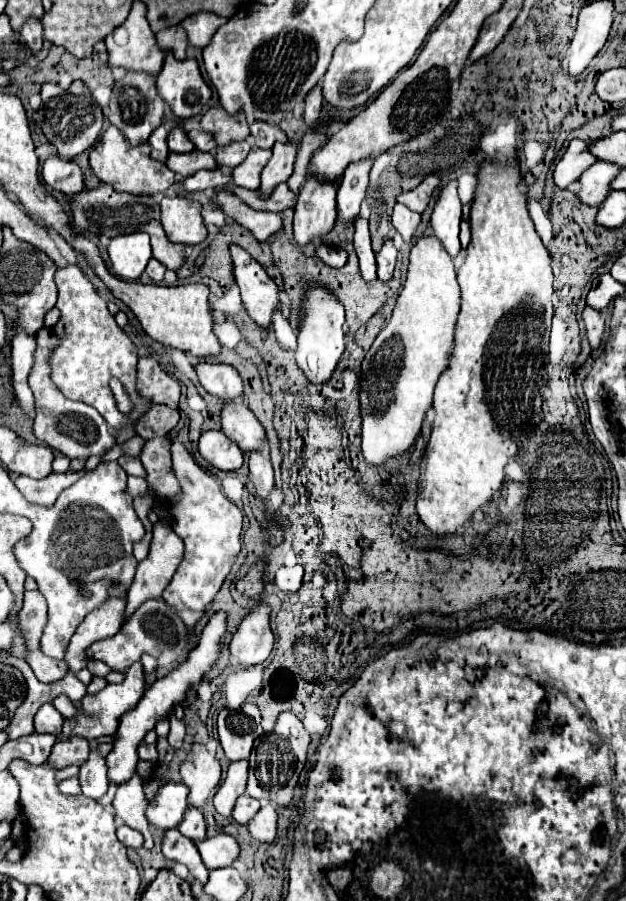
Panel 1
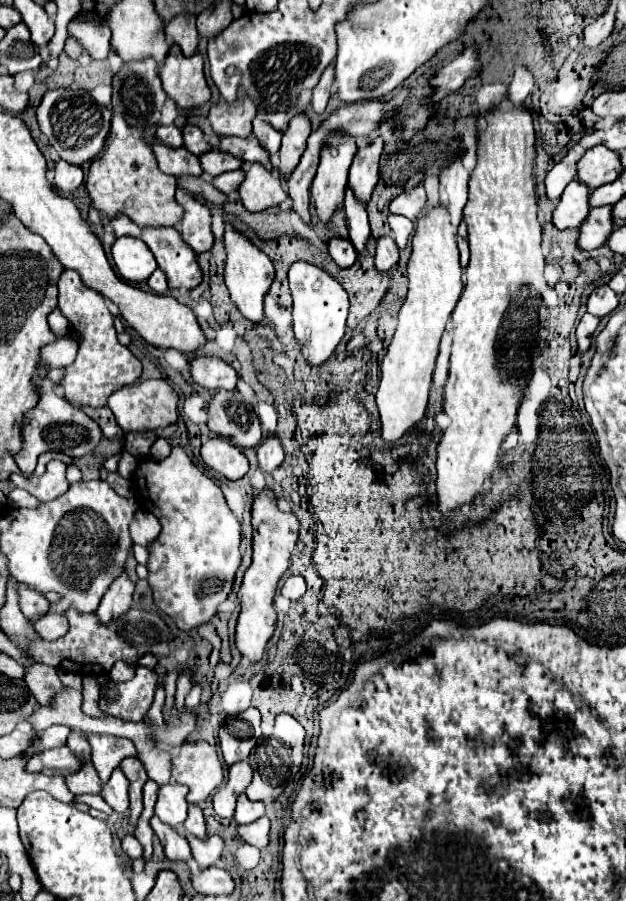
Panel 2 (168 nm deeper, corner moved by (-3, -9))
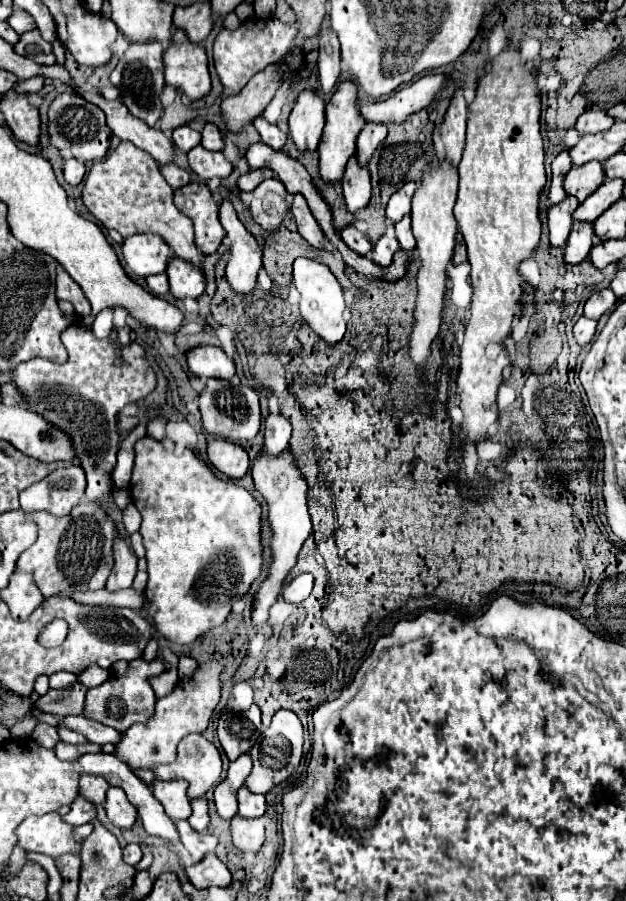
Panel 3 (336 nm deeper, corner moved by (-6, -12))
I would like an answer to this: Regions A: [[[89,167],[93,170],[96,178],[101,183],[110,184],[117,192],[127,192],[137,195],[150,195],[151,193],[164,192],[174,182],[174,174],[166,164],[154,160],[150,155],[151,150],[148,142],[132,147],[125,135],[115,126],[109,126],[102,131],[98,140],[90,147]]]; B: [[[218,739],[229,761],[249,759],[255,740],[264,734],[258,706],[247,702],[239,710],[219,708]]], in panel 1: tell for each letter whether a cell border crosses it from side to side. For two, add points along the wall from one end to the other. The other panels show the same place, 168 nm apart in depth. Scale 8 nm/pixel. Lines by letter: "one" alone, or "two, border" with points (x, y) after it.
A: one
B: one

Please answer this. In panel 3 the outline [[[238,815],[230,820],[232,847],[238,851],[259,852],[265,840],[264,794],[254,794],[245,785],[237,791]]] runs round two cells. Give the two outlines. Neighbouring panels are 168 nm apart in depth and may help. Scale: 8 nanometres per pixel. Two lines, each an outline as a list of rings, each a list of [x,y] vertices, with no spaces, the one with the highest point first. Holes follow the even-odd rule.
[[[245,785],[237,791],[238,816],[243,819],[255,819],[263,817],[267,810],[264,794],[254,794]]]
[[[235,815],[230,820],[232,847],[238,851],[259,852],[265,840],[265,818],[243,819]]]

